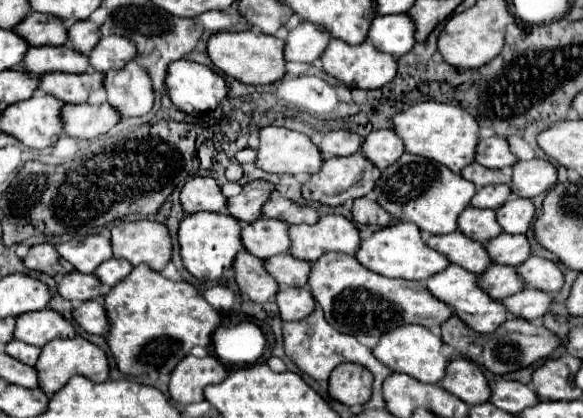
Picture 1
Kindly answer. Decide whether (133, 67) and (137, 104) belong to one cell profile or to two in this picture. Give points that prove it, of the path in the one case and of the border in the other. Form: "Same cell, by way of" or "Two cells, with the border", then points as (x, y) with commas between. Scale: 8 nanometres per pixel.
Same cell, by way of (135, 86)

